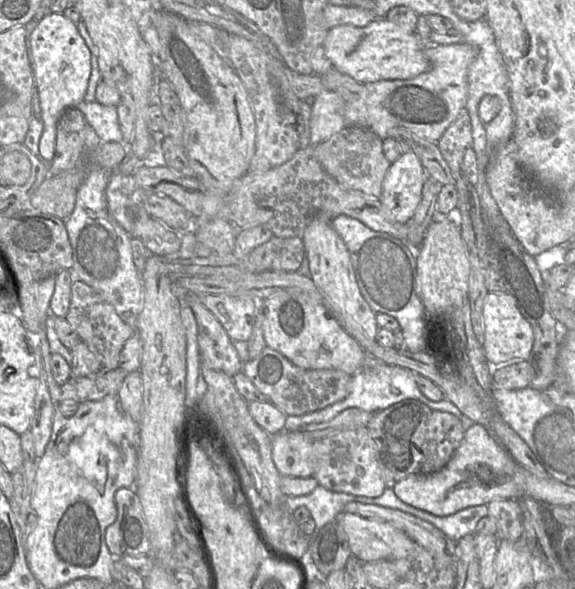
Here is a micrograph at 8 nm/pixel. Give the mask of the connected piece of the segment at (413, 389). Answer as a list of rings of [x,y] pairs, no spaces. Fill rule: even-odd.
[[[370,364],[370,366],[363,367],[359,372],[353,375],[350,382],[349,393],[343,400],[311,413],[287,416],[283,430],[297,431],[309,424],[322,423],[332,419],[342,411],[349,408],[358,408],[368,413],[378,413],[405,399],[419,400],[433,410],[448,411],[462,421],[465,431],[475,424],[473,420],[465,416],[459,408],[448,399],[443,399],[441,401],[432,401],[427,399],[418,389],[415,376],[411,372],[400,367],[391,367],[384,364]]]

